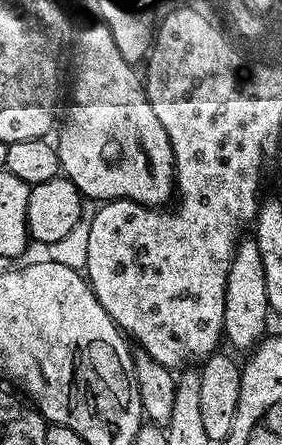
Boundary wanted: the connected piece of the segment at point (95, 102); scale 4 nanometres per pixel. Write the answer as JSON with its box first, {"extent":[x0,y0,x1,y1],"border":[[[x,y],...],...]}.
{"extent":[57,21,175,207],"border":[[[102,21],[91,23],[88,27],[78,28],[77,34],[73,39],[73,51],[75,47],[75,84],[71,87],[71,104],[67,107],[67,116],[62,116],[61,122],[57,127],[57,135],[59,131],[59,139],[57,138],[57,150],[59,153],[59,165],[62,174],[66,178],[73,181],[73,185],[77,185],[77,189],[88,200],[99,199],[98,201],[110,201],[113,199],[131,199],[134,203],[143,203],[146,207],[159,207],[167,198],[172,198],[175,189],[175,158],[173,157],[173,149],[169,145],[169,137],[165,133],[165,129],[161,129],[161,121],[157,121],[157,113],[153,113],[153,105],[149,105],[149,97],[147,96],[147,88],[144,80],[139,75],[136,68],[121,57],[117,44],[113,39],[109,28]]]}

